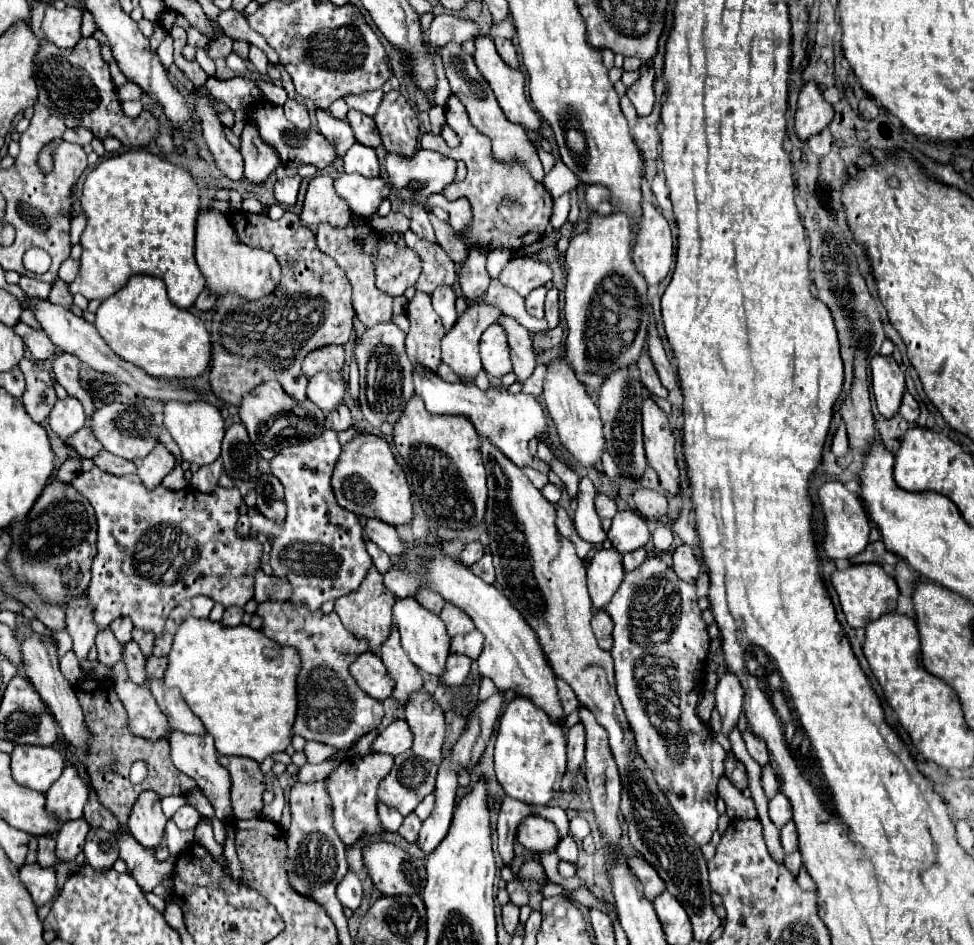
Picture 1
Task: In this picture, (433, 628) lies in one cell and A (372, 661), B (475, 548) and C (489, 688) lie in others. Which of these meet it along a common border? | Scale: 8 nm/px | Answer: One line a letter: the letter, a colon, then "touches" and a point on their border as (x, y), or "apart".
A: apart
B: apart
C: apart

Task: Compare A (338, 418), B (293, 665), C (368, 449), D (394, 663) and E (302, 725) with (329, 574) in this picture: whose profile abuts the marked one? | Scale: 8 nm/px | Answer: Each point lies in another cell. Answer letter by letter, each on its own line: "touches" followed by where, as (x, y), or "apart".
A: touches (331, 429)
B: apart
C: touches (333, 490)
D: apart
E: touches (305, 603)

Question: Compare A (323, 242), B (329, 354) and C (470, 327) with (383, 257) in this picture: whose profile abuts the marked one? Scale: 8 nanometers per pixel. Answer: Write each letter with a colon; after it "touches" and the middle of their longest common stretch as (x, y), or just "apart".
A: touches (374, 271)
B: apart
C: apart

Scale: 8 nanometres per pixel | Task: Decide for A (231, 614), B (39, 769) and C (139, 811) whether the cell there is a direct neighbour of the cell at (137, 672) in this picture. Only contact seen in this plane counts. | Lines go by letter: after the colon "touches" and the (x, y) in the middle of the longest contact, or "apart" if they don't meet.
A: apart
B: apart
C: apart

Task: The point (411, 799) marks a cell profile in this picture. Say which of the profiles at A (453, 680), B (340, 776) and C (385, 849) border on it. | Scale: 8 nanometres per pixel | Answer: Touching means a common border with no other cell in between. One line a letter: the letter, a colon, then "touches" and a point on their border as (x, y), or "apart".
A: apart
B: touches (382, 779)
C: apart

